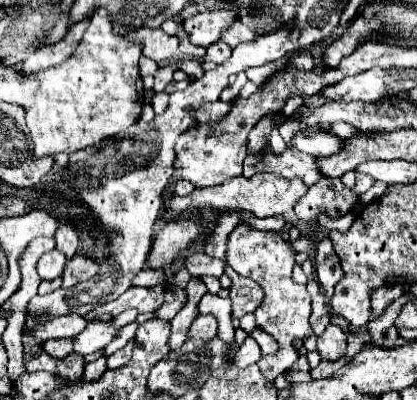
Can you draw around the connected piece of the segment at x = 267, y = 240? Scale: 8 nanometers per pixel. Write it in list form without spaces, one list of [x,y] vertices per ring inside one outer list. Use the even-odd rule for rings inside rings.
[[[239,223],[227,241],[227,263],[241,275],[257,281],[263,291],[265,299],[261,307],[255,311],[259,329],[273,335],[279,343],[279,353],[273,357],[261,357],[259,367],[267,379],[275,379],[281,375],[287,367],[293,365],[297,359],[297,351],[293,349],[293,339],[307,339],[313,333],[313,327],[309,323],[311,317],[311,297],[305,289],[305,285],[297,285],[291,279],[291,269],[295,265],[295,253],[289,251],[287,243],[277,231],[257,231],[249,227],[247,223]]]

